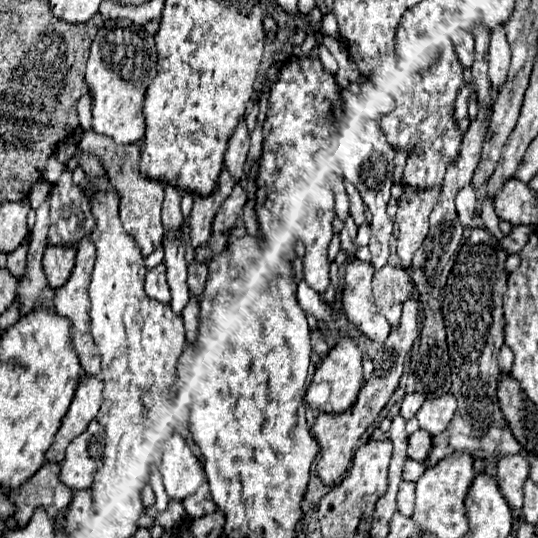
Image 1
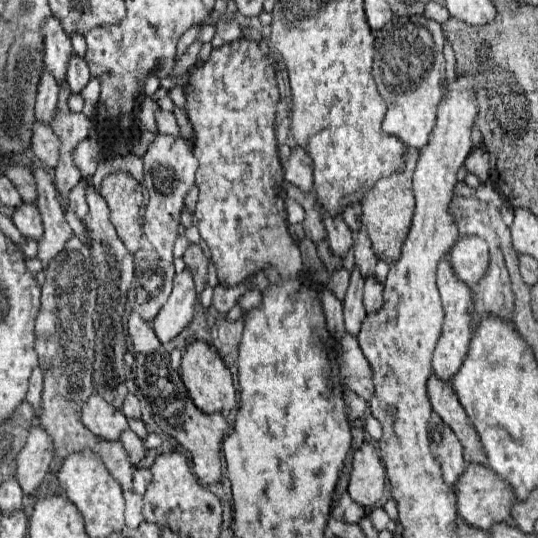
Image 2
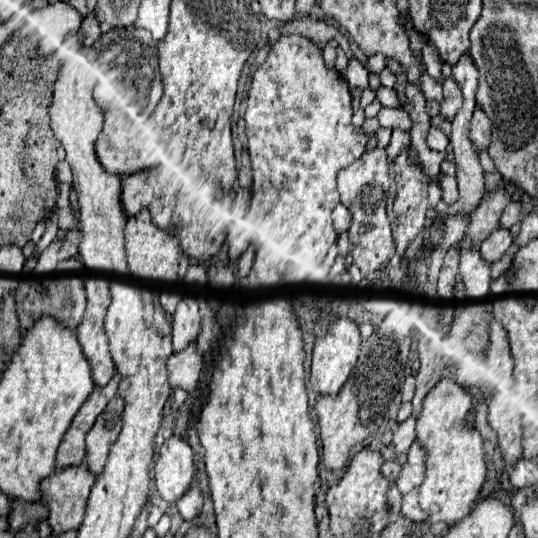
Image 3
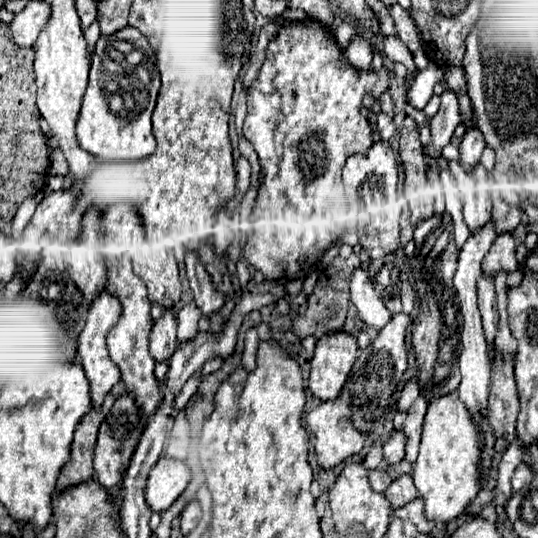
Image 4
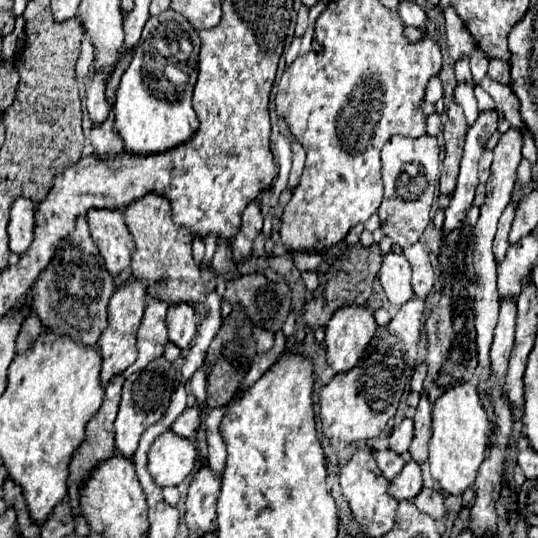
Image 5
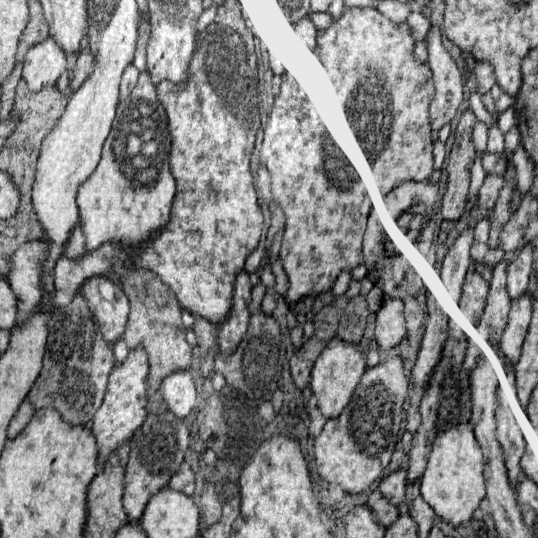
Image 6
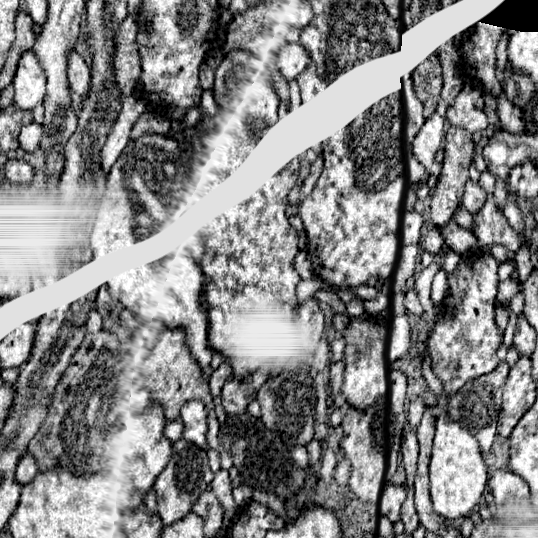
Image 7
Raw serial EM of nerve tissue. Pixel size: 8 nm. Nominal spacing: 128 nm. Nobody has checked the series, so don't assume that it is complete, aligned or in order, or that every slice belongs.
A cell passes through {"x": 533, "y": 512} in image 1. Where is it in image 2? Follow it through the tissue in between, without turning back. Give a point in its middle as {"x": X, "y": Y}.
{"x": 10, "y": 496}

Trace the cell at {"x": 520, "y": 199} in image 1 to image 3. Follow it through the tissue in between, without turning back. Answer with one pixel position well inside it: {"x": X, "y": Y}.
{"x": 495, "y": 247}

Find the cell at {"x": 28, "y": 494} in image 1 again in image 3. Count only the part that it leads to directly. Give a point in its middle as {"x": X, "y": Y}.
{"x": 67, "y": 492}

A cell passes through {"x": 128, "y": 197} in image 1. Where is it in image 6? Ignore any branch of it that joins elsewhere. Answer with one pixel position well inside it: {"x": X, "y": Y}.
{"x": 156, "y": 324}

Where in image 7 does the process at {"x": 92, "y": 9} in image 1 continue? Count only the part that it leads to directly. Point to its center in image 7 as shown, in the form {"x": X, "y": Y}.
{"x": 30, "y": 81}

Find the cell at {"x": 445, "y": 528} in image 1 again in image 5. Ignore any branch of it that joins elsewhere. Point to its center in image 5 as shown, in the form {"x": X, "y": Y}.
{"x": 460, "y": 424}

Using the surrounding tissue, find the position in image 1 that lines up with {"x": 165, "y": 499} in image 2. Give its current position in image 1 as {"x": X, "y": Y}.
{"x": 376, "y": 494}

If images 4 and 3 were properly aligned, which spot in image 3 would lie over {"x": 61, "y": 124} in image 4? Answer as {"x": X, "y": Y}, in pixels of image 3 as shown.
{"x": 71, "y": 148}

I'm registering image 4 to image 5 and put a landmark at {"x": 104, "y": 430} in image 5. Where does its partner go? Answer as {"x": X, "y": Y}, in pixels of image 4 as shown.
{"x": 89, "y": 463}

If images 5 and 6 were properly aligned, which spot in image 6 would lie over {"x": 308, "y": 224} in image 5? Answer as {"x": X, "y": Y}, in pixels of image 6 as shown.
{"x": 297, "y": 275}

